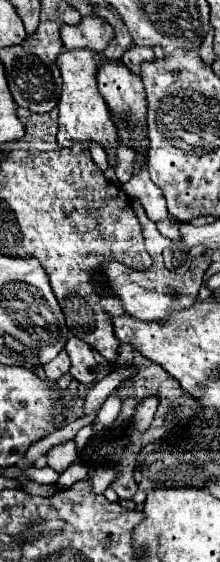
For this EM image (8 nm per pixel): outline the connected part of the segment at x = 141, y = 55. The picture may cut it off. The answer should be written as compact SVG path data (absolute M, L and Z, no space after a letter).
M134 45L130 51L124 53L124 65L130 67L130 71L136 73L136 75L140 75L142 63L152 63L152 61L156 61L156 55L154 55L154 51L150 47Z

